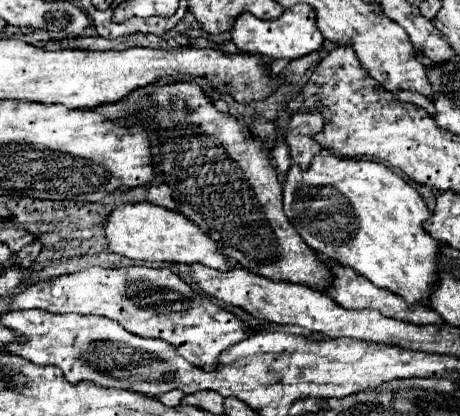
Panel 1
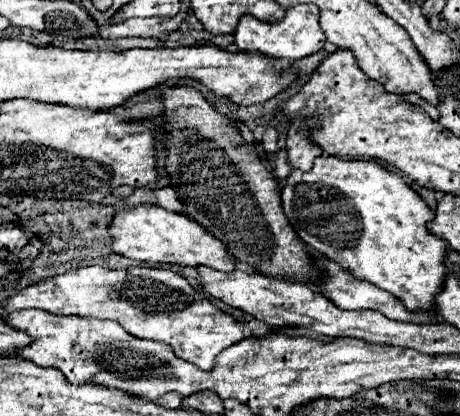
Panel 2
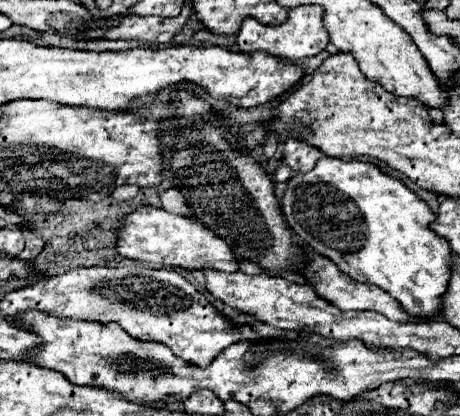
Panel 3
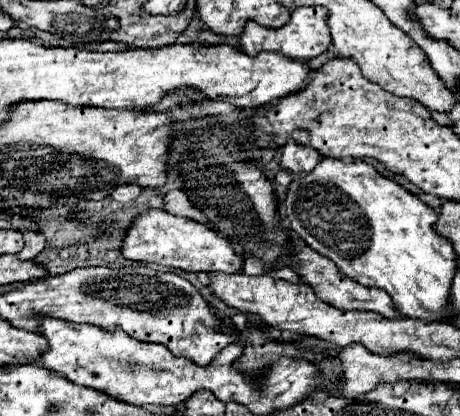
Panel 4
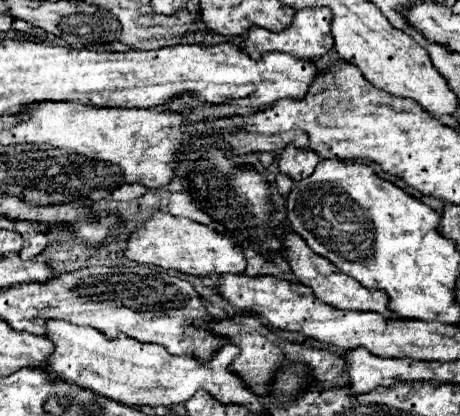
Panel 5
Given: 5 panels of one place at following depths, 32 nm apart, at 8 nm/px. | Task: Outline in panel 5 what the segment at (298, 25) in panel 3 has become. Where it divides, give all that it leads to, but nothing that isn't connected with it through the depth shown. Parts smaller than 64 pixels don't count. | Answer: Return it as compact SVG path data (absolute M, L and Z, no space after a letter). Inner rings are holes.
M328 8L296 10L294 20L288 28L284 28L280 32L270 32L264 28L250 26L250 30L244 36L244 52L252 58L260 58L260 54L264 54L264 52L284 52L290 56L306 58L306 60L316 60L316 58L324 56L332 48L332 44L334 44L334 40L330 34L330 10Z

